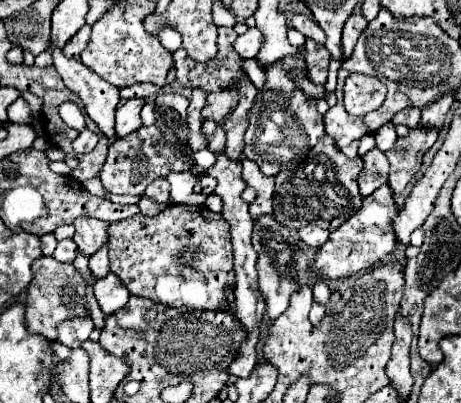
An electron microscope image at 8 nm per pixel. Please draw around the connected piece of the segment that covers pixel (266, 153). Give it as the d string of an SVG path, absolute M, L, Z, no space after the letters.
M306 46L298 48L298 56L286 56L272 66L264 66L266 82L258 90L254 106L248 112L248 130L244 136L244 156L258 164L258 168L276 176L286 168L294 166L294 158L308 154L326 134L322 116L316 110L318 98L304 94L296 80L290 76L292 70L306 72Z

